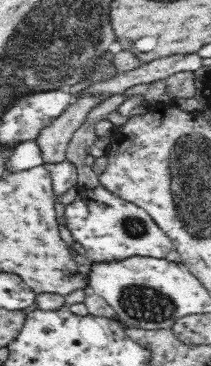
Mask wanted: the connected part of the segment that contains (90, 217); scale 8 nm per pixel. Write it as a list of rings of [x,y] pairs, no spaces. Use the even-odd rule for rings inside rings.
[[[101,183],[94,188],[80,185],[76,199],[66,205],[64,210],[66,228],[72,233],[73,240],[84,246],[84,255],[92,264],[126,261],[137,256],[164,259],[168,252],[175,250],[175,244],[170,240],[170,237],[157,225],[157,222],[154,222],[146,210],[136,206],[133,202],[120,198]]]

